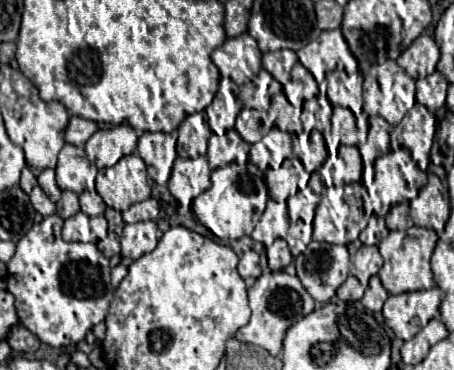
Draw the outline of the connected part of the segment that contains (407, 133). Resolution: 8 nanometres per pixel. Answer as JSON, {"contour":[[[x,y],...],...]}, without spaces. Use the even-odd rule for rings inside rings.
{"contour":[[[416,104],[408,114],[403,118],[402,122],[394,127],[390,134],[391,138],[396,138],[401,147],[408,148],[414,162],[418,164],[420,170],[426,170],[430,164],[430,150],[432,148],[434,136],[436,133],[436,117],[435,115],[422,104]]]}

